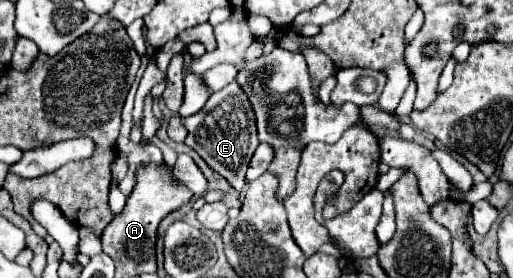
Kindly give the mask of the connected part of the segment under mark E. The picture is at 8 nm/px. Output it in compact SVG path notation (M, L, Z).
M235 81L229 83L221 91L213 93L209 97L209 103L205 103L205 107L197 115L181 117L181 123L189 131L185 145L189 145L193 151L197 151L213 171L217 171L221 177L225 177L231 183L231 187L241 191L245 187L247 165L253 157L253 151L259 145L255 115L253 115L249 99L245 99L245 93L241 91L241 87L237 87Z

